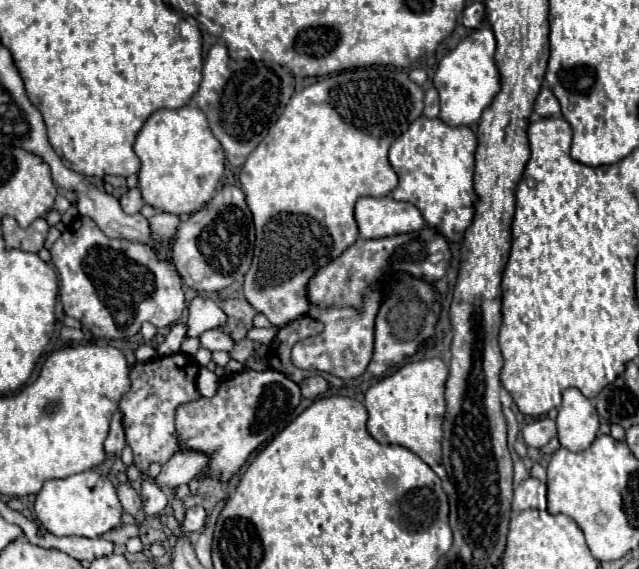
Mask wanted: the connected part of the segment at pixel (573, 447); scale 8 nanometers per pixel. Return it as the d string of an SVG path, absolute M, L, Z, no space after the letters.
M566 389L562 393L562 405L558 407L558 439L560 445L570 451L586 451L598 435L598 413L590 399L578 389Z

